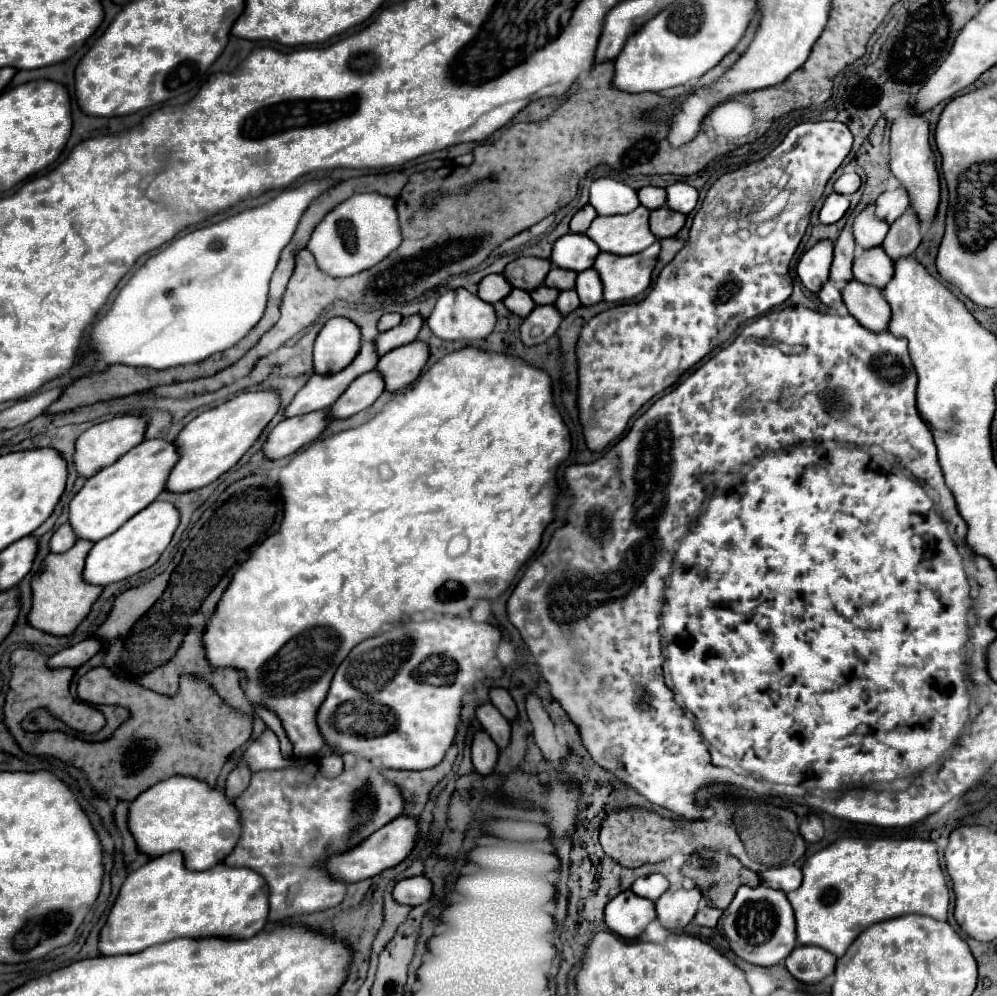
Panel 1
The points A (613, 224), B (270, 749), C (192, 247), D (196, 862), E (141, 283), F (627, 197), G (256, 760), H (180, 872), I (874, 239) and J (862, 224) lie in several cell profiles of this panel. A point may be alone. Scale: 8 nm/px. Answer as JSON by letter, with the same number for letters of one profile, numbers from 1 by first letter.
{"A":1,"B":2,"C":3,"D":4,"E":3,"F":5,"G":2,"H":6,"I":7,"J":7}

